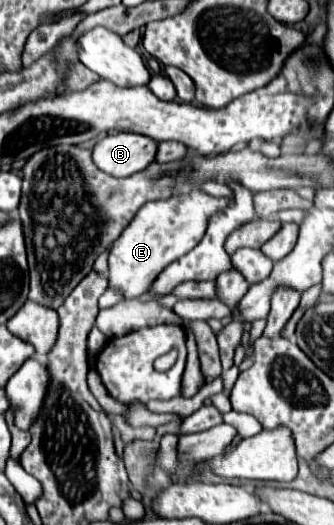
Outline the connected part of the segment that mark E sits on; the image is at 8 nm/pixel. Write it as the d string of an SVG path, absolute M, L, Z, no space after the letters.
M188 192L182 196L174 196L174 200L146 202L110 248L110 288L122 292L126 300L138 298L148 292L154 276L158 276L162 268L178 260L182 254L190 252L198 244L198 240L202 240L206 232L206 216L212 216L226 204L228 200L206 196L206 192Z

